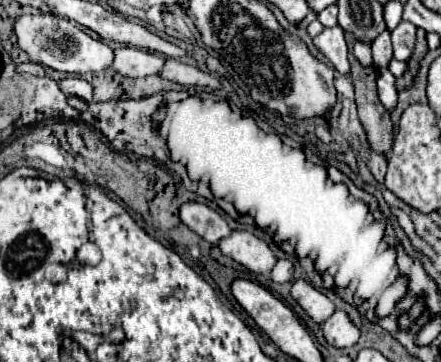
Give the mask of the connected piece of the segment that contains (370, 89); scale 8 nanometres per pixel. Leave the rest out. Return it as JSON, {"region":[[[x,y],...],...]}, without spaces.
{"region":[[[350,52],[350,64],[352,72],[350,78],[356,88],[356,104],[358,104],[358,116],[366,130],[370,148],[386,154],[392,148],[394,132],[392,132],[392,120],[388,110],[378,100],[376,92],[376,72],[372,68],[364,68]]]}

